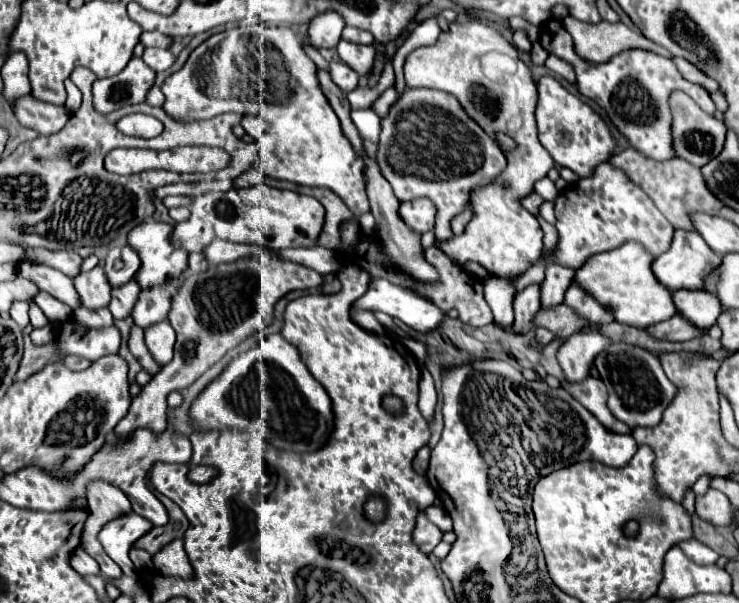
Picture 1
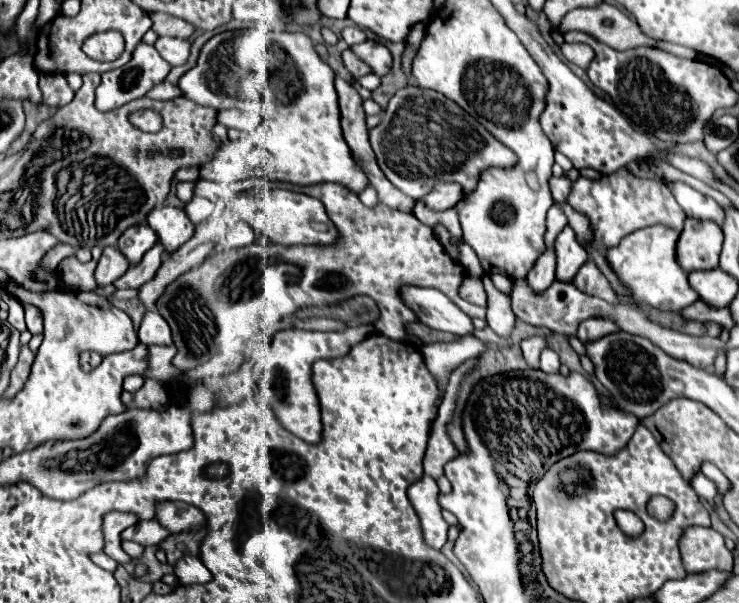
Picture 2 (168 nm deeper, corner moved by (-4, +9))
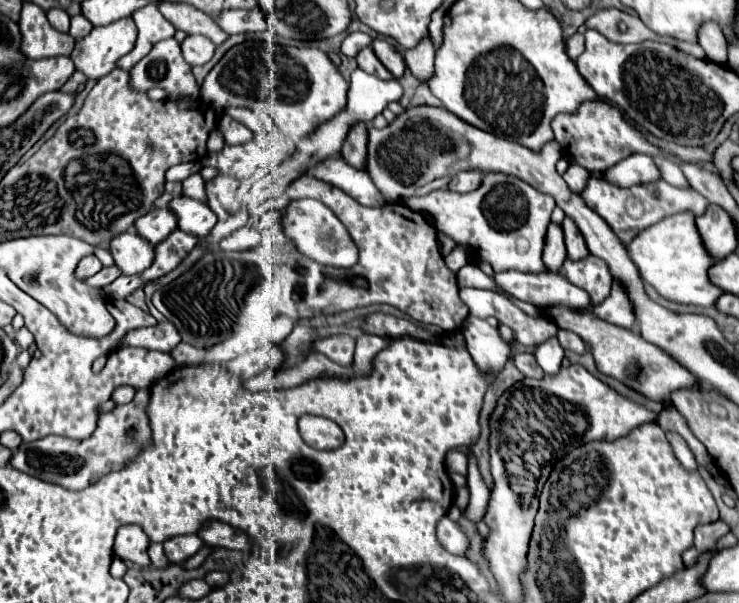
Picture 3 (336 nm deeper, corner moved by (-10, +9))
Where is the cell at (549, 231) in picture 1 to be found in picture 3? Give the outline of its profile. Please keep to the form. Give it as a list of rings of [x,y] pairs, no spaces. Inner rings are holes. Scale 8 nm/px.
[[[566,216],[562,222],[564,228],[564,238],[566,238],[566,248],[568,248],[568,258],[570,260],[582,260],[586,258],[590,252],[586,250],[586,242],[582,238],[582,234],[578,234],[578,228],[574,226],[574,222],[570,222],[570,218]]]

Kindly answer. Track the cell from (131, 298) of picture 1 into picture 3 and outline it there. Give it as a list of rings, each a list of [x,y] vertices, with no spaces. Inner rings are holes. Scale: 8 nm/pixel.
[[[176,228],[164,242],[158,244],[156,260],[148,270],[142,272],[142,280],[152,282],[172,272],[196,248],[196,244],[198,244],[198,238],[194,238],[194,234],[186,234]]]

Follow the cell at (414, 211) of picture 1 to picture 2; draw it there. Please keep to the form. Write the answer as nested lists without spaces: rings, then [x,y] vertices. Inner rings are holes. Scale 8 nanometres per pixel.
[[[436,184],[432,192],[428,192],[420,202],[430,210],[448,210],[454,208],[462,198],[462,188],[456,184]]]

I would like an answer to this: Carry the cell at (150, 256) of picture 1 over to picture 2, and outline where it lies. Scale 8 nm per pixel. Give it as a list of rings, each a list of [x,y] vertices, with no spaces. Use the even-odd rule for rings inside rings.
[[[162,206],[148,214],[148,226],[156,232],[158,242],[164,246],[164,252],[176,252],[184,242],[188,242],[194,234],[194,226],[188,220],[184,210]]]

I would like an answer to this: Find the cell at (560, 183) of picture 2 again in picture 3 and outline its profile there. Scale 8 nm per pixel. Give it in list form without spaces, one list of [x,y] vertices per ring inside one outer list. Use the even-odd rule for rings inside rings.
[[[570,164],[570,168],[568,168],[566,174],[564,174],[564,180],[566,180],[566,184],[570,186],[570,190],[582,192],[582,190],[586,188],[586,182],[588,182],[590,176],[592,176],[592,174],[590,174],[586,168],[582,168],[582,166],[578,166],[578,164]]]

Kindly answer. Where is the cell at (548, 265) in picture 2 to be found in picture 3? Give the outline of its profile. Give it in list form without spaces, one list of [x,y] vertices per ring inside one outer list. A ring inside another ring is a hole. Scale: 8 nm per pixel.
[[[550,224],[546,234],[546,246],[544,246],[544,262],[550,272],[558,272],[562,268],[562,262],[566,260],[566,246],[564,246],[564,234],[560,224]]]

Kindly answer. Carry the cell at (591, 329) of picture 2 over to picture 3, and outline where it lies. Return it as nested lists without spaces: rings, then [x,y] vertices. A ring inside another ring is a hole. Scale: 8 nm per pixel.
[[[618,280],[612,282],[610,296],[602,302],[602,306],[596,306],[592,310],[598,318],[602,318],[614,326],[620,326],[620,328],[632,328],[636,322],[632,302],[626,294],[626,288]]]

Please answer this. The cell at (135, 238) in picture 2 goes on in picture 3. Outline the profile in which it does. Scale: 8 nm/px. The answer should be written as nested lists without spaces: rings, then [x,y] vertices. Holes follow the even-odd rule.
[[[160,208],[138,218],[134,226],[138,234],[142,234],[148,242],[160,244],[170,232],[174,232],[174,228],[178,226],[178,220],[174,218],[174,212],[170,208]]]

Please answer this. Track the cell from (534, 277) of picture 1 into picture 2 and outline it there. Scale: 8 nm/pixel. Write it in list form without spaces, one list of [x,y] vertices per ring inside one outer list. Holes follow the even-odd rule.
[[[554,204],[554,206],[548,210],[548,220],[546,220],[546,226],[548,226],[548,230],[546,230],[546,246],[548,246],[548,248],[554,248],[556,236],[560,234],[560,230],[562,230],[566,224],[568,224],[566,214],[562,212],[560,206]]]

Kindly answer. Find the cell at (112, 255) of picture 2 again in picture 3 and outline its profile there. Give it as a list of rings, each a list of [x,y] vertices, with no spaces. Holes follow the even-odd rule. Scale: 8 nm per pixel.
[[[128,230],[112,240],[112,256],[122,274],[140,274],[154,262],[154,244]]]

